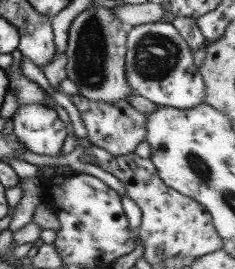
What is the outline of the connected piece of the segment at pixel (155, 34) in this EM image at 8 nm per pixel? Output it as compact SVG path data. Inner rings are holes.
M170 22L133 26L128 32L127 47L126 81L136 94L157 106L182 110L204 104L206 84L201 68L194 64L194 51Z

